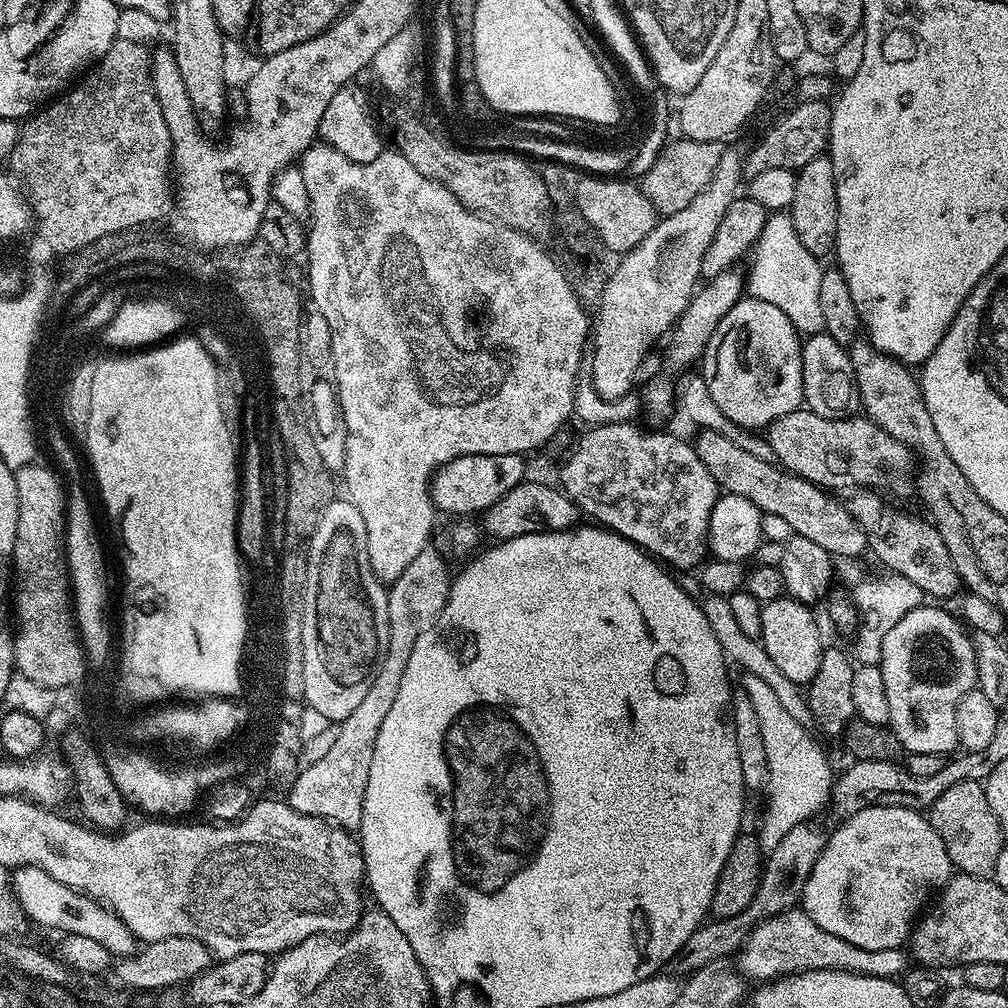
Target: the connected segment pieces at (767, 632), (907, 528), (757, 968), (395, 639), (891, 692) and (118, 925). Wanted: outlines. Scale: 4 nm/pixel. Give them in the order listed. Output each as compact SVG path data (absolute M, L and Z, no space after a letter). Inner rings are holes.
M791 598L771 600L762 610L762 634L759 641L782 674L799 686L807 686L814 674L818 674L818 662L822 662L826 647L825 641L820 641L820 624L812 611L809 605Z
M856 490L846 500L848 513L862 526L868 543L867 551L876 555L880 564L885 564L889 573L910 578L910 582L924 591L925 597L952 596L961 591L962 585L958 570L954 570L954 562L950 558L950 550L946 550L946 542L942 542L942 534L927 519L919 520L908 512L903 512L895 503L887 504L881 493L871 490Z
M797 906L763 920L746 938L734 964L741 976L755 982L779 980L782 976L810 970L842 970L890 980L903 977L908 971L910 956L903 947L873 952L862 950L862 946L854 946L835 934L826 934L826 930L822 930L814 918L804 913L803 907Z
M435 546L424 548L422 554L418 554L418 558L414 558L414 562L410 562L410 566L406 566L406 570L402 570L402 574L398 574L398 578L391 581L387 589L386 618L390 622L390 642L386 642L386 658L382 658L382 666L378 674L374 674L374 682L370 682L370 690L366 690L362 703L350 714L346 714L344 720L339 721L336 728L337 738L330 750L317 755L313 759L316 761L309 768L304 766L299 769L296 780L286 792L286 802L294 810L307 816L317 816L337 828L359 829L362 822L362 798L366 794L366 778L370 778L370 761L374 759L374 742L378 742L378 730L382 730L382 721L386 719L390 706L394 706L398 686L402 686L402 674L406 674L406 662L410 662L410 654L414 651L414 642L418 642L418 638L422 638L424 631L442 614L448 601L449 587L448 564Z
M928 607L910 610L910 614L906 614L902 622L897 622L890 634L882 638L879 666L882 683L886 686L886 703L890 705L888 724L899 741L899 747L908 754L917 752L947 757L957 751L960 742L956 717L958 702L962 702L966 693L977 687L978 662L969 629L957 617L956 621L946 609Z
M18 868L11 873L11 877L14 894L33 925L57 928L60 934L83 934L93 942L102 942L102 946L106 946L106 950L110 950L116 958L131 956L137 951L136 935L129 930L126 922L122 922L122 918L118 918L112 909L105 908L99 900L93 900L91 896L50 878L50 874L41 868Z

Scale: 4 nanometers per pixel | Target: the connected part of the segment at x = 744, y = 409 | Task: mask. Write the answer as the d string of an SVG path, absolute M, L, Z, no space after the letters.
M748 296L738 301L718 322L718 330L708 339L708 345L704 347L702 357L702 375L706 382L706 390L710 390L710 398L722 414L730 422L734 422L739 428L745 430L767 429L782 414L790 414L795 408L804 404L803 394L803 350L801 333L771 302L762 302L758 298Z

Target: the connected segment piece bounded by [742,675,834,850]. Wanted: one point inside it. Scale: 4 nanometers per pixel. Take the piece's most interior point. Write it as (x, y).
(800, 780)

